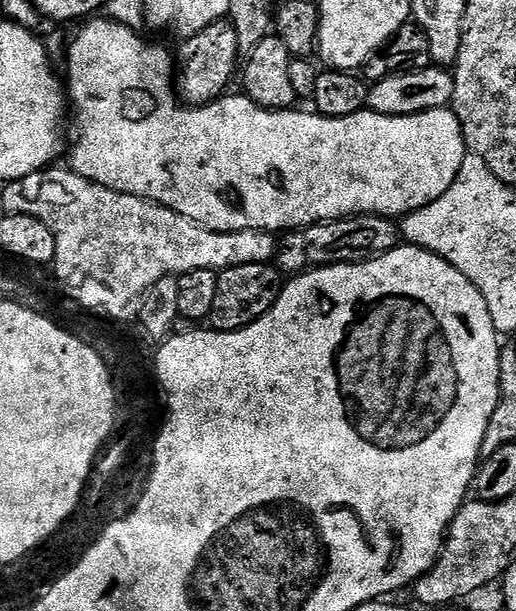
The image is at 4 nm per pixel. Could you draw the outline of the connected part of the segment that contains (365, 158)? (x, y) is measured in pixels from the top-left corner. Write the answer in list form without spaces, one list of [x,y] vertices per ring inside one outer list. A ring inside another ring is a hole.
[[[91,19],[86,22],[87,25],[75,38],[71,41],[71,50],[67,53],[67,77],[65,73],[65,81],[69,86],[69,97],[75,100],[75,105],[79,108],[79,121],[83,126],[79,129],[79,142],[75,145],[75,150],[71,153],[70,168],[74,172],[79,173],[85,179],[95,181],[99,185],[109,187],[118,193],[128,193],[134,197],[144,197],[146,201],[154,201],[156,205],[164,205],[166,209],[177,211],[181,215],[185,215],[189,219],[193,219],[197,223],[201,223],[206,229],[213,231],[221,231],[222,233],[232,233],[233,231],[249,231],[250,229],[262,229],[264,233],[274,233],[276,235],[282,234],[284,231],[294,231],[297,229],[304,229],[307,225],[320,225],[322,221],[340,221],[342,217],[357,217],[361,213],[376,213],[379,217],[390,217],[392,219],[402,219],[412,213],[417,212],[421,207],[425,207],[429,203],[433,203],[441,195],[445,195],[445,191],[449,191],[449,187],[453,183],[453,179],[457,179],[457,171],[461,171],[461,163],[464,157],[467,156],[469,150],[467,144],[463,141],[463,128],[457,119],[454,108],[444,107],[442,109],[430,109],[424,113],[414,113],[408,117],[390,117],[389,115],[381,115],[380,113],[373,113],[364,111],[361,113],[354,113],[353,115],[345,115],[344,117],[324,117],[318,111],[310,111],[311,113],[295,113],[294,108],[290,109],[266,109],[261,107],[255,101],[251,100],[246,95],[240,97],[231,97],[232,95],[224,95],[218,101],[211,101],[207,105],[200,105],[198,107],[188,107],[186,104],[178,103],[175,105],[175,97],[177,101],[177,61],[171,58],[171,53],[163,45],[154,45],[151,41],[146,41],[139,31],[127,25],[123,25],[119,21],[112,19],[104,19],[105,21],[95,21],[99,19]]]

